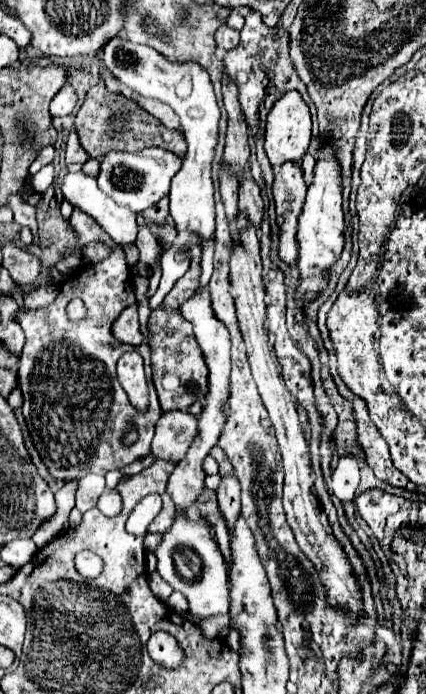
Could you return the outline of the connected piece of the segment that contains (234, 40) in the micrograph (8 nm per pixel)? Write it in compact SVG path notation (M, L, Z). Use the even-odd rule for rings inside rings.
M223 23L223 25L217 29L217 33L215 33L215 41L217 41L217 47L219 47L221 51L235 49L237 43L239 43L239 31L235 31L235 29L231 29L231 27L227 27L227 25Z

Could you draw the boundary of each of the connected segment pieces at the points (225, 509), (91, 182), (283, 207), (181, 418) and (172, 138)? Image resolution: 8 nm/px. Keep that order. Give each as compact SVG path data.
M221 475L221 483L217 489L217 501L219 501L219 509L225 515L227 523L233 525L233 521L239 517L241 513L241 489L239 489L239 481L233 475L223 477Z
M83 171L79 173L67 173L61 181L61 193L63 199L69 201L73 207L83 209L89 217L93 217L97 221L97 225L101 225L101 229L105 233L109 233L109 237L117 243L117 245L129 245L135 243L137 239L137 221L135 221L135 213L129 211L123 205L117 205L109 195L105 195L99 187L97 187L97 179L85 175Z
M299 163L281 165L273 181L273 201L279 227L279 249L277 255L283 263L295 265L297 261L297 219L305 203L305 181Z
M187 411L163 413L155 427L151 453L163 461L181 461L197 433L197 417Z
M97 83L95 87L89 89L85 103L81 105L77 117L75 117L75 129L79 135L79 141L83 149L89 153L93 159L101 159L107 151L139 151L145 147L161 147L167 149L181 159L187 153L185 139L179 131L171 131L163 127L153 115L149 115L145 109L141 109L135 101L123 97L123 95L113 95L105 93L105 85Z

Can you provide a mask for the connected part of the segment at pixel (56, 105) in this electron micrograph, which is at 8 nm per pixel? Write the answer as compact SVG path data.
M65 83L51 101L51 115L53 117L65 117L73 111L75 103L77 103L77 93L71 87L71 83Z

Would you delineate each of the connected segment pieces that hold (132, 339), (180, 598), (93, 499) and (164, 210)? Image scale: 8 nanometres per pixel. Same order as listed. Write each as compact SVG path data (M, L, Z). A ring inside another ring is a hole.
M139 301L127 309L123 309L123 313L117 317L117 321L111 325L113 327L113 337L119 343L129 343L129 345L141 345L143 337L139 333L139 321L137 321L137 307Z
M174 591L167 599L167 604L175 612L188 612L189 606L186 598L179 592Z
M87 475L79 481L79 489L77 489L77 509L81 513L93 509L97 505L99 495L105 489L105 477L101 475Z
M163 197L163 201L159 201L159 205L157 205L157 207L153 207L153 209L149 209L149 211L145 211L145 213L143 213L143 217L145 217L145 219L149 219L149 221L157 223L159 227L161 227L161 225L163 225L163 221L167 219L167 215L169 215L169 199L167 199L167 197Z

